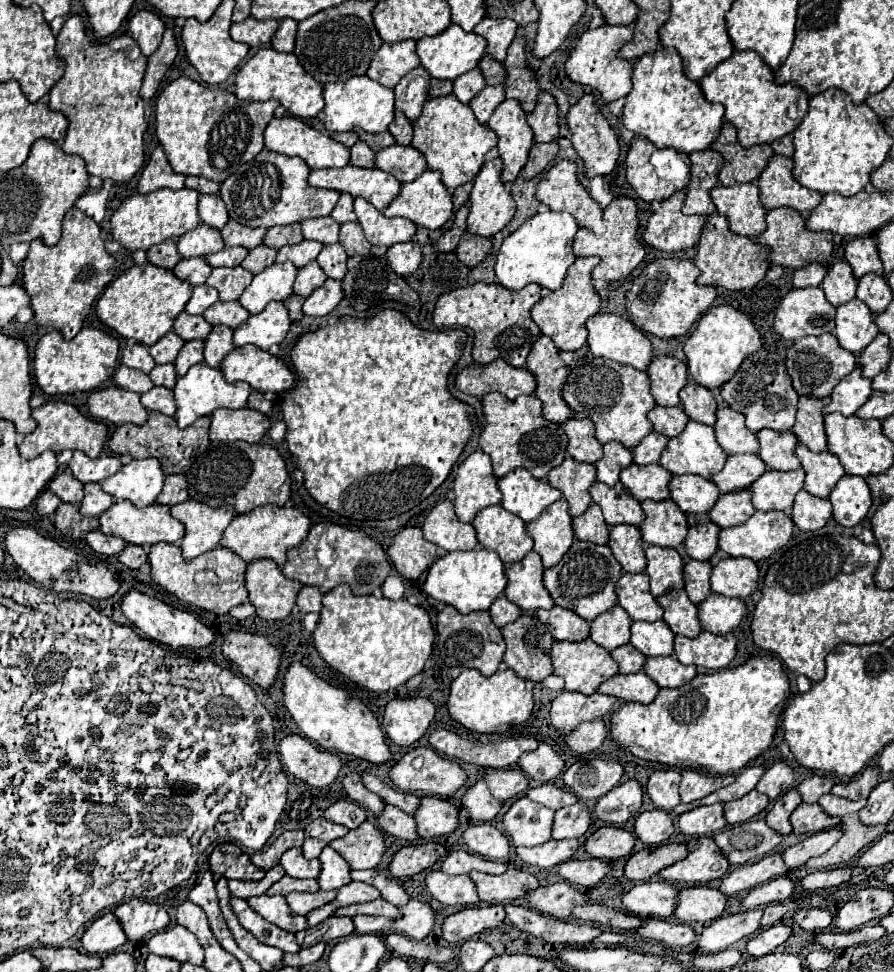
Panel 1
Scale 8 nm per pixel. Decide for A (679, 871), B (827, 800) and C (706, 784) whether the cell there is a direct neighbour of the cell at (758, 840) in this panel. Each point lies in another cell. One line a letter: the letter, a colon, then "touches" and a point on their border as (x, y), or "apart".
A: touches (722, 852)
B: apart
C: apart

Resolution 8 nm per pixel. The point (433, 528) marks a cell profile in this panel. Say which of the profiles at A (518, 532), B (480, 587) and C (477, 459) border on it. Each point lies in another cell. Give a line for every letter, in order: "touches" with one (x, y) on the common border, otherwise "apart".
A: touches (475, 534)
B: touches (463, 550)
C: touches (457, 515)

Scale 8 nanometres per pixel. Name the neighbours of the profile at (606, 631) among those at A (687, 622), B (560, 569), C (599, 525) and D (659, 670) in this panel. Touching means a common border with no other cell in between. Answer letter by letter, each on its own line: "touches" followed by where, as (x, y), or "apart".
A: apart
B: touches (603, 612)
C: apart
D: apart

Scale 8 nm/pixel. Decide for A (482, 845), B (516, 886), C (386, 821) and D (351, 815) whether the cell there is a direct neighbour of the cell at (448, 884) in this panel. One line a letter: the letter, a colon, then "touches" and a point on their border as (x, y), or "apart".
A: apart
B: touches (476, 888)
C: apart
D: apart

